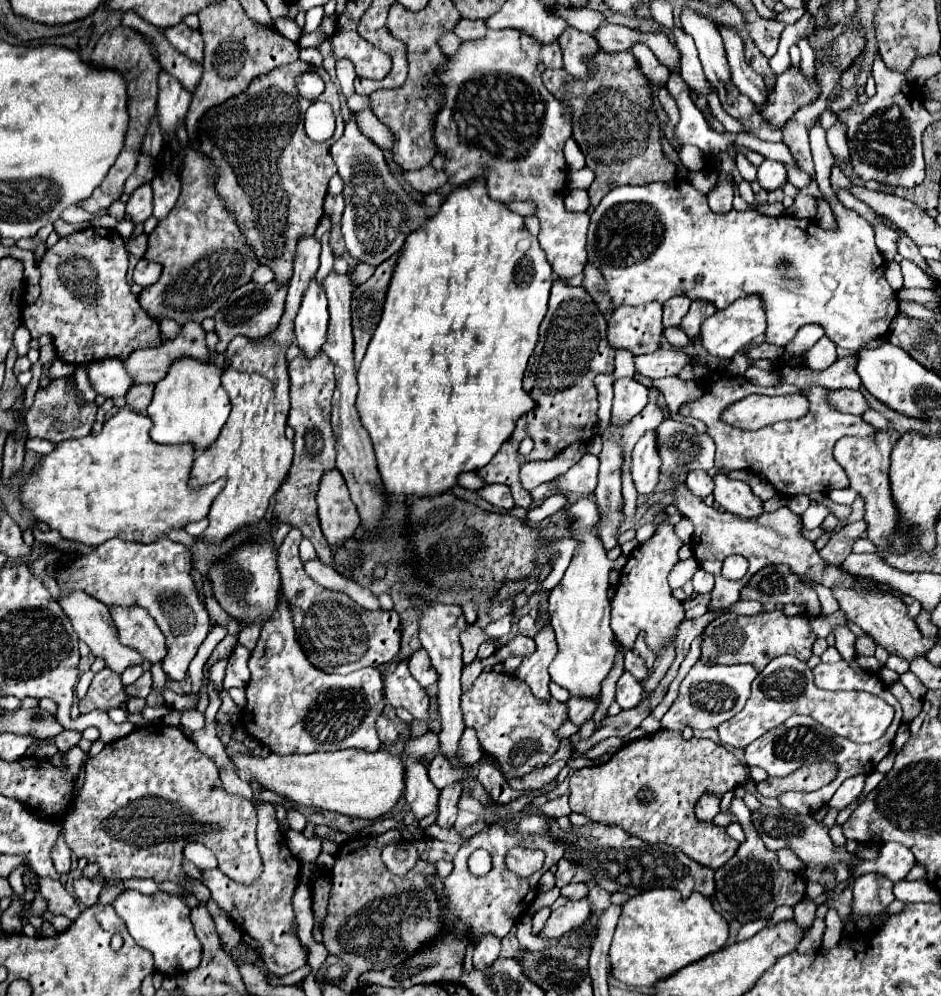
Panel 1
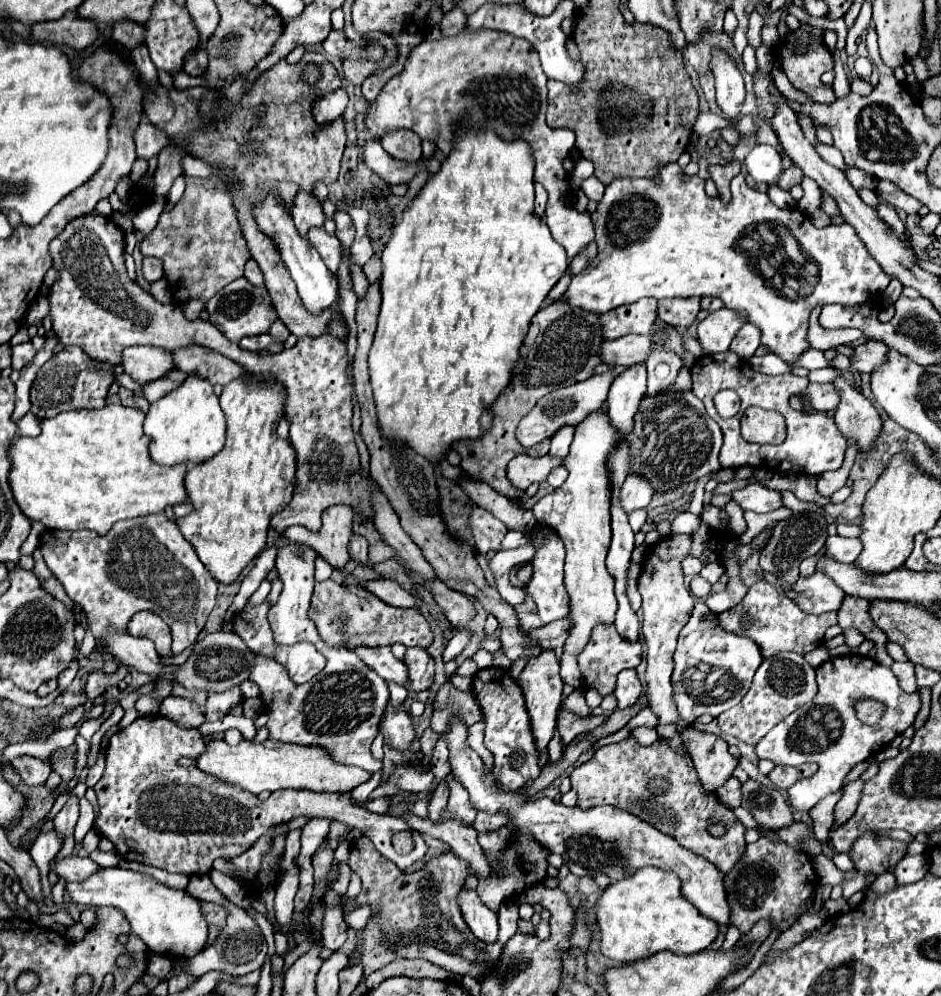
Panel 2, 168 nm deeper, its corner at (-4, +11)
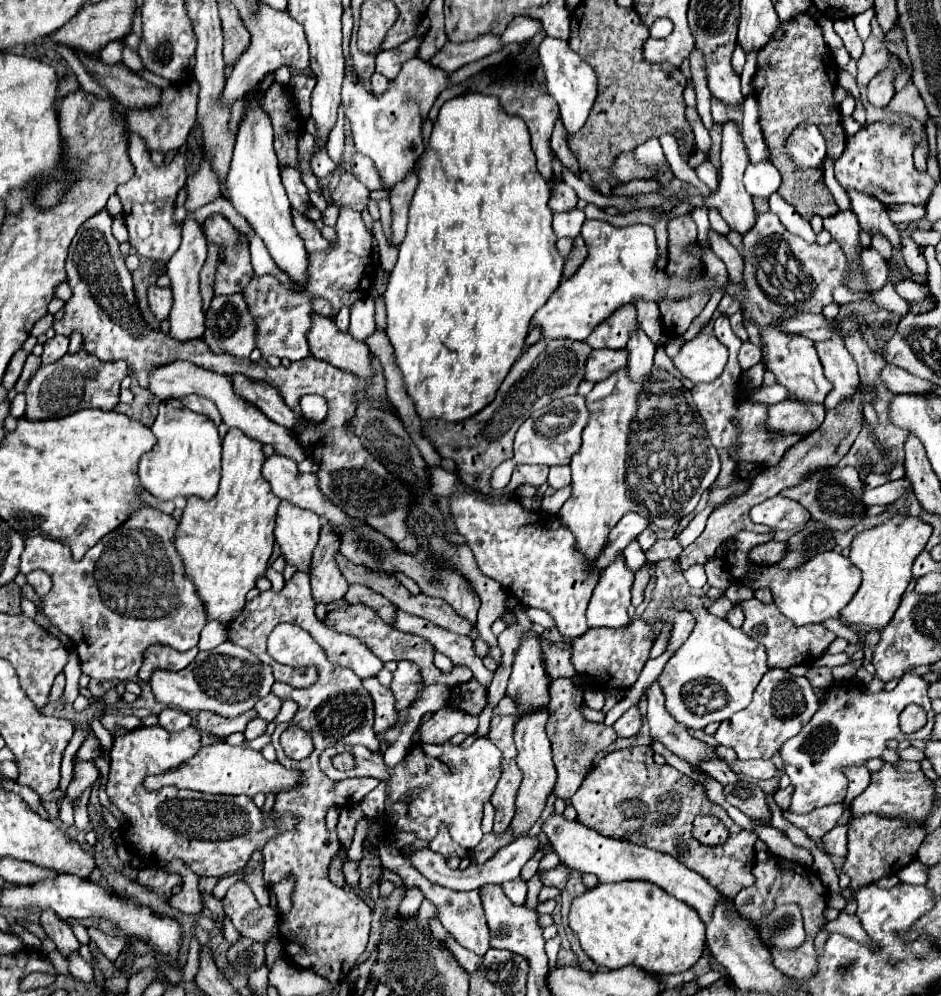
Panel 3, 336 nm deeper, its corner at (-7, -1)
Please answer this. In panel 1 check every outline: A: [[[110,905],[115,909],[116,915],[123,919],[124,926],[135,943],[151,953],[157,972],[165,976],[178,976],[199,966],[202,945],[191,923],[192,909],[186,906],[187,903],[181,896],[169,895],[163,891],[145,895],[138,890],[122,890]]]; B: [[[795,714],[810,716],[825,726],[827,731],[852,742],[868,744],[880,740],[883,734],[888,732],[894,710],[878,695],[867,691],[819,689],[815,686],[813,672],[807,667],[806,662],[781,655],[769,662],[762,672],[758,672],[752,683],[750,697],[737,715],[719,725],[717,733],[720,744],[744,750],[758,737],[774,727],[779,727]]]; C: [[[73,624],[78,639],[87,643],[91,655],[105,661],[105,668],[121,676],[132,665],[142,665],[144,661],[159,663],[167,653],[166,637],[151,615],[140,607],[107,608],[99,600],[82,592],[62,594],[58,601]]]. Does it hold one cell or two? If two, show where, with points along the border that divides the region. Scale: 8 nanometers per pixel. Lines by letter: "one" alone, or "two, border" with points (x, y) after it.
A: one
B: one
C: two, border (111, 609), (109, 614), (119, 640), (127, 646), (132, 646), (145, 660)

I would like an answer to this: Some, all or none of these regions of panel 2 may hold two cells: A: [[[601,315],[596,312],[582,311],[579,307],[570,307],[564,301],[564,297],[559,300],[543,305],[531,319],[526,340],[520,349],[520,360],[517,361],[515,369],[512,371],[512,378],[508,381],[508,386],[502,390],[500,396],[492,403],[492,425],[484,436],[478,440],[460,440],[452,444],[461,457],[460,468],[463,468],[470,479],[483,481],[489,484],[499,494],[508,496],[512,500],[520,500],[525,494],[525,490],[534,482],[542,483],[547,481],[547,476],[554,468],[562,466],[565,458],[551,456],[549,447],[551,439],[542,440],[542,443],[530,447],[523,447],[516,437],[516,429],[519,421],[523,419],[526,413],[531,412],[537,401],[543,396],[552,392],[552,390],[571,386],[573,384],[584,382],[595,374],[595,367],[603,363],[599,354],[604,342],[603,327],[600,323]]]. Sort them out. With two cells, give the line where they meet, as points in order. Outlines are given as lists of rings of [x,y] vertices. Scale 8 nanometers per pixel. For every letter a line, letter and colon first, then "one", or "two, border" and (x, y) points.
A: two, border (547, 453), (518, 454), (507, 465), (507, 478), (513, 486), (523, 491)

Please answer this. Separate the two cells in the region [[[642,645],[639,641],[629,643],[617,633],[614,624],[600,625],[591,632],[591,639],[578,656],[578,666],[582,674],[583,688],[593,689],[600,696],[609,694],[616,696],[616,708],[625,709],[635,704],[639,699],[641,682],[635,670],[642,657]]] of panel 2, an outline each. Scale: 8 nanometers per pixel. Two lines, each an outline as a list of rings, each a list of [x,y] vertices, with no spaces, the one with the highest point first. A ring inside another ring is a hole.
[[[614,624],[600,625],[591,632],[591,639],[578,656],[578,666],[582,674],[583,688],[593,689],[600,696],[614,695],[616,680],[622,670],[636,669],[641,662],[642,645],[639,641],[629,643],[617,633]]]
[[[632,668],[622,670],[618,674],[616,690],[614,690],[617,702],[616,708],[628,708],[639,699],[643,686],[641,686],[642,684],[637,676],[637,670]]]

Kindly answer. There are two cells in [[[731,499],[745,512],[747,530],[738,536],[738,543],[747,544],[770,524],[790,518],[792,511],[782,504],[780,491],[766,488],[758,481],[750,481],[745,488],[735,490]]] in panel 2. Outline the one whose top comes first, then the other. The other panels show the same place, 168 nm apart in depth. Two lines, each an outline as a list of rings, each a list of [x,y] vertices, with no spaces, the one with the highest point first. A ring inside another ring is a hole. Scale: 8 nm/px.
[[[750,481],[745,488],[735,490],[730,495],[744,512],[769,513],[784,506],[780,491],[766,488],[758,481]]]
[[[787,506],[777,508],[769,513],[756,513],[746,511],[743,516],[747,521],[747,530],[738,536],[738,543],[747,544],[759,535],[763,529],[766,529],[770,524],[776,524],[790,518],[792,511]]]

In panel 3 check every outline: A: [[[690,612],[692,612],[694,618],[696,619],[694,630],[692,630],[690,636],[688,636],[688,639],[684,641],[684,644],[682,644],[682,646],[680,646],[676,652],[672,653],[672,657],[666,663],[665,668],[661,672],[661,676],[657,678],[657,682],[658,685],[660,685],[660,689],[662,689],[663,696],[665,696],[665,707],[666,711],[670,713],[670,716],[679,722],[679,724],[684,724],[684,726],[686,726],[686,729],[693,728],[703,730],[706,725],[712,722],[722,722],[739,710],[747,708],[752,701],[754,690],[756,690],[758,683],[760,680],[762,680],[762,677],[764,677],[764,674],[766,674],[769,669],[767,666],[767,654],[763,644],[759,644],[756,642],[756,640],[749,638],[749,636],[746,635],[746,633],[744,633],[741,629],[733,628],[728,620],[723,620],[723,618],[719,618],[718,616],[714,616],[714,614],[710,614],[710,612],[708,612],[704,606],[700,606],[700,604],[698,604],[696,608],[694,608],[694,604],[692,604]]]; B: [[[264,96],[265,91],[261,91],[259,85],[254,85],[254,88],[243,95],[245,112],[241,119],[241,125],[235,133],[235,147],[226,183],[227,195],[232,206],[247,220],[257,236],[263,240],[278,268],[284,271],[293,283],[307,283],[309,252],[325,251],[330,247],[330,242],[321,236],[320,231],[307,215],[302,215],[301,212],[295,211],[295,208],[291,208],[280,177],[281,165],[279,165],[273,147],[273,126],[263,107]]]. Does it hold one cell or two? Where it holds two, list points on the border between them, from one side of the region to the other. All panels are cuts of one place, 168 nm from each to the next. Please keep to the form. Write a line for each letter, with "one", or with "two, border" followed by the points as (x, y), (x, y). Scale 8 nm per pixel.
A: one
B: two, border (291, 208), (293, 227), (308, 252)

